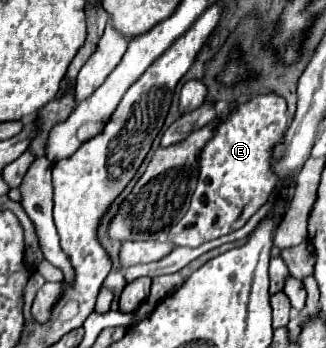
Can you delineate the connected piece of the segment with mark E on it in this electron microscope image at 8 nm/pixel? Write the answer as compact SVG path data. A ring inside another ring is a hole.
M274 93L256 95L250 101L240 103L228 119L218 125L216 135L200 153L200 179L190 209L168 233L174 245L200 247L210 239L236 231L268 201L278 183L272 169L274 147L284 141L286 127L286 101Z

